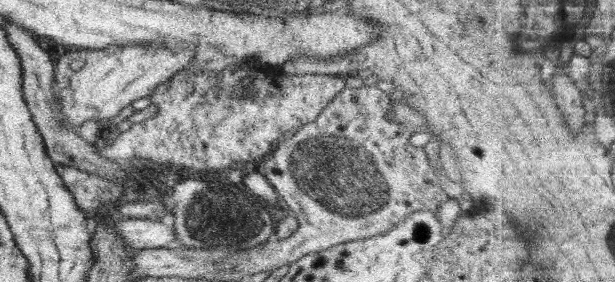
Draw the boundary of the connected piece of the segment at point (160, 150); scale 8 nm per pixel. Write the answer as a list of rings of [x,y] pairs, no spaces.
[[[260,64],[258,68],[251,70],[237,70],[231,71],[227,68],[221,72],[210,72],[202,71],[201,69],[194,70],[191,69],[181,69],[177,72],[169,82],[164,83],[160,86],[157,86],[152,93],[148,96],[151,100],[151,104],[155,104],[157,107],[157,113],[153,115],[152,118],[146,119],[142,123],[133,123],[131,125],[125,126],[121,131],[119,136],[109,145],[101,145],[97,148],[97,154],[101,154],[105,158],[112,159],[119,165],[123,165],[128,159],[136,157],[145,157],[150,160],[156,161],[158,164],[163,166],[171,166],[176,170],[189,170],[191,168],[198,171],[209,171],[210,169],[216,169],[219,172],[229,172],[231,168],[238,166],[240,164],[248,164],[251,166],[251,163],[256,158],[261,158],[265,153],[271,151],[276,145],[277,141],[281,136],[290,129],[299,128],[302,125],[308,125],[313,123],[321,111],[331,102],[334,97],[346,88],[346,82],[342,78],[331,78],[331,77],[317,77],[312,75],[305,76],[292,76],[284,73],[284,70],[281,67],[273,67],[271,65]]]

